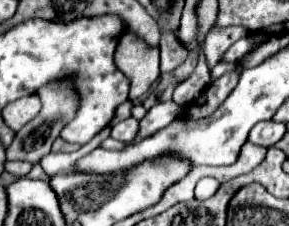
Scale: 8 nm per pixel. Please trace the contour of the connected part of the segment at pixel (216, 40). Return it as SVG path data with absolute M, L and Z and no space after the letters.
M230 26L227 28L215 28L212 27L205 38L204 53L206 56L207 64L209 68L215 68L225 52L241 38L245 38L249 34L249 30L243 26Z

